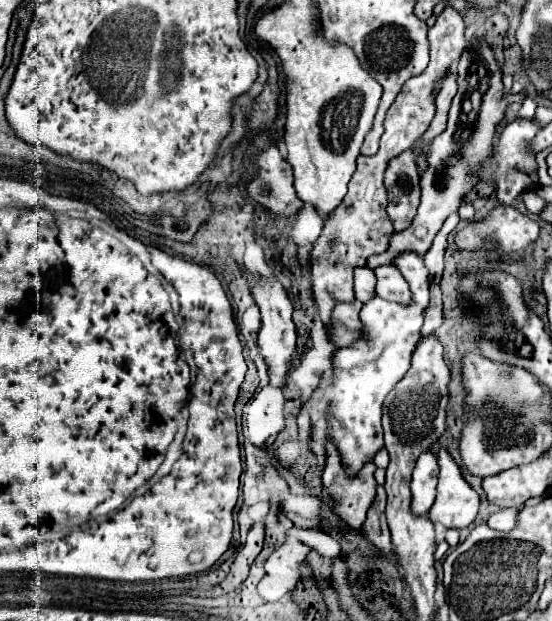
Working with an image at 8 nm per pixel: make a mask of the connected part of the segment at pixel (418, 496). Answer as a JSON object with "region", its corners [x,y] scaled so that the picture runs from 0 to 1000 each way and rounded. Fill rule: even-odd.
{"region":[[[774,725],[755,738],[755,747],[748,757],[748,773],[745,773],[752,828],[774,828],[781,821],[781,812],[788,808],[792,767],[795,767],[792,731]]]}

